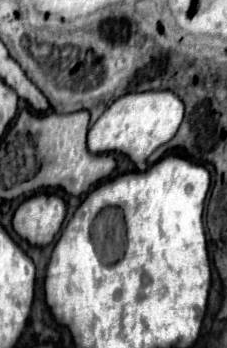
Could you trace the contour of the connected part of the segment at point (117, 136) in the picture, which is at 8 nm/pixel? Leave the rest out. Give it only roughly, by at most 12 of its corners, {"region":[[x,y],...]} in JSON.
{"region":[[171,90],[117,98],[89,128],[93,154],[139,170],[183,120]]}

